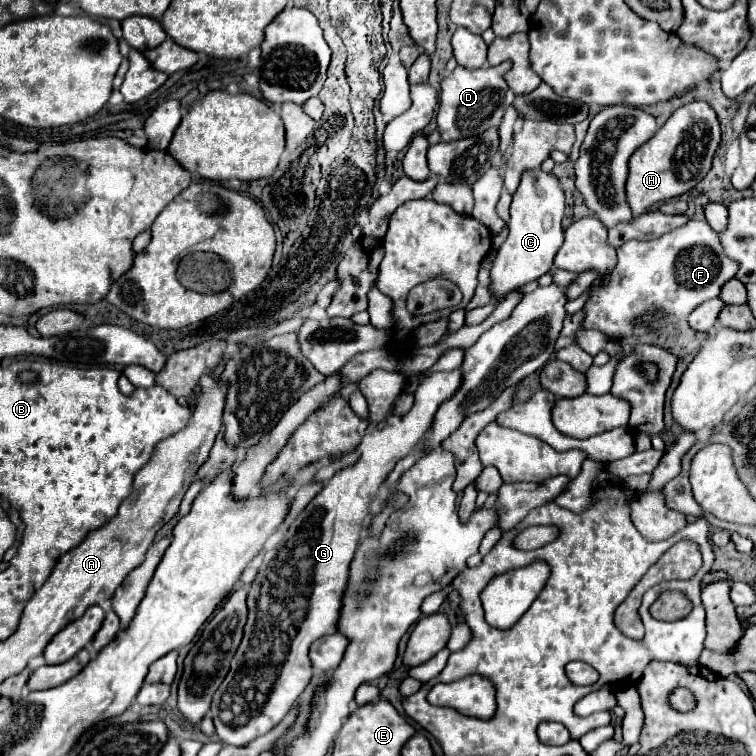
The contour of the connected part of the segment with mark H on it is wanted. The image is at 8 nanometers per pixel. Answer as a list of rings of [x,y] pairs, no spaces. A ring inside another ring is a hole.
[[[691,102],[671,114],[661,130],[629,158],[629,176],[625,182],[627,202],[633,216],[643,214],[651,204],[681,196],[705,178],[713,154],[719,146],[719,120],[707,102]]]

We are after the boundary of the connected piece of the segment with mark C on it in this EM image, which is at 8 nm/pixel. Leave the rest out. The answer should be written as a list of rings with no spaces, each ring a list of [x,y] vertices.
[[[543,170],[527,172],[517,192],[513,194],[509,234],[505,242],[499,246],[491,268],[489,294],[495,302],[501,302],[511,290],[541,278],[553,268],[553,258],[563,244],[563,228],[561,228],[563,216],[565,216],[565,194],[559,186],[559,180],[553,174],[545,174]]]

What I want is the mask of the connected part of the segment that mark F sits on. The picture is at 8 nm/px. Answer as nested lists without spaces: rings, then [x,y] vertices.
[[[695,220],[689,222],[687,226],[675,228],[667,234],[663,234],[661,238],[649,240],[649,242],[637,242],[631,240],[629,244],[621,246],[617,250],[617,266],[611,272],[611,282],[605,288],[595,288],[589,302],[585,304],[585,328],[593,328],[593,330],[601,330],[613,338],[625,338],[633,334],[633,320],[637,316],[643,316],[647,312],[655,312],[655,310],[663,310],[667,316],[689,316],[699,304],[713,300],[721,294],[721,288],[727,280],[735,278],[737,274],[737,262],[731,260],[725,252],[723,246],[719,242],[719,234],[713,232],[713,228],[709,228],[707,220]]]

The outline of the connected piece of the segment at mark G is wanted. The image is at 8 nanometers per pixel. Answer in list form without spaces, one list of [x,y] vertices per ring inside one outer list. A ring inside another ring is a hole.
[[[461,368],[425,376],[415,390],[413,408],[397,426],[377,428],[369,424],[361,440],[365,446],[359,460],[341,468],[329,480],[327,488],[323,488],[287,528],[283,542],[265,552],[261,570],[247,596],[249,618],[245,636],[211,704],[211,718],[221,742],[245,746],[275,728],[293,708],[313,676],[309,646],[317,638],[337,632],[343,594],[349,582],[349,564],[359,546],[361,528],[365,516],[369,516],[373,496],[377,496],[379,486],[387,480],[395,462],[423,442],[423,434],[431,428],[435,412],[461,384]]]

